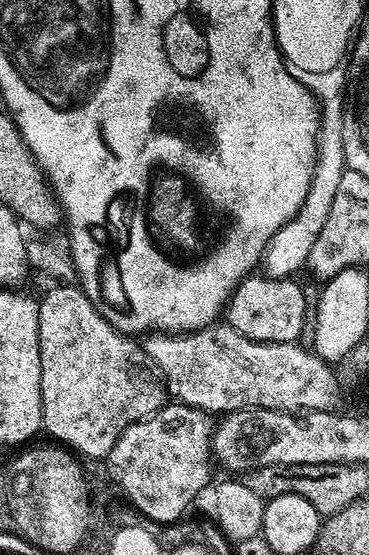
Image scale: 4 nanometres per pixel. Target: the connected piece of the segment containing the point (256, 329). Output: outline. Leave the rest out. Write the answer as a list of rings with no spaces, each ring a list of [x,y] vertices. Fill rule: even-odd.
[[[254,272],[243,278],[224,307],[225,321],[254,342],[297,343],[304,323],[304,292],[297,281]]]

